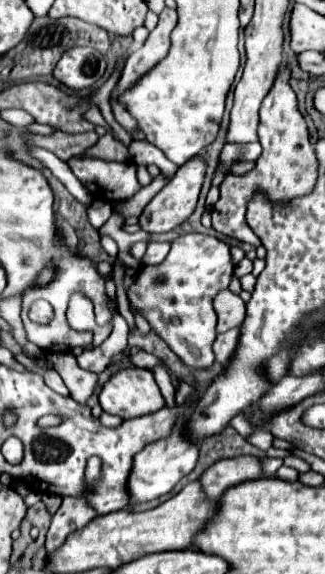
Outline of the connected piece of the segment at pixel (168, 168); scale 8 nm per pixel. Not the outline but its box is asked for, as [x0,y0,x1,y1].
[129,139,177,177]

